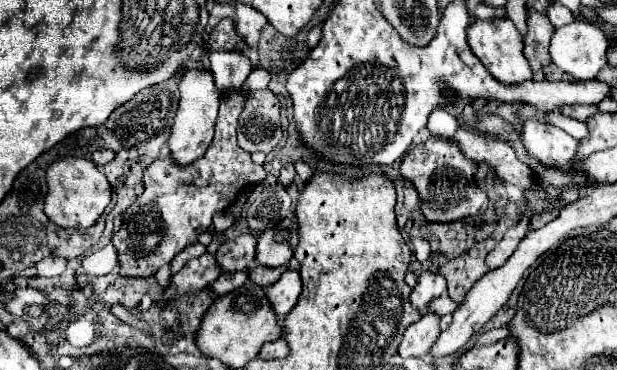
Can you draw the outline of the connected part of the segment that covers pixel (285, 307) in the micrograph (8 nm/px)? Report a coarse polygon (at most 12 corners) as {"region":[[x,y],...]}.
{"region":[[296,270],[284,272],[266,288],[280,324],[296,306],[302,282]]}

